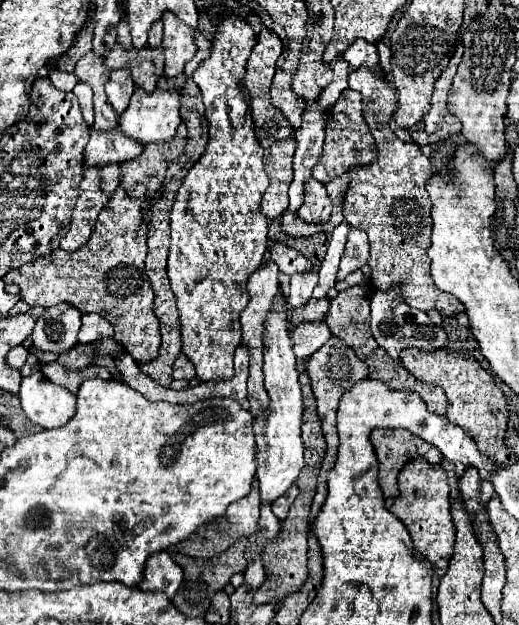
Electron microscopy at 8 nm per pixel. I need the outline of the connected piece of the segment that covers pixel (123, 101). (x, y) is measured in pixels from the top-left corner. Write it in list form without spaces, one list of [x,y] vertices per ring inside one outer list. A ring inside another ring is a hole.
[[[129,70],[111,72],[111,78],[105,86],[105,92],[107,92],[107,100],[115,108],[115,112],[123,114],[125,108],[129,106],[131,94],[135,92],[135,84],[133,84],[133,78],[131,78]]]

